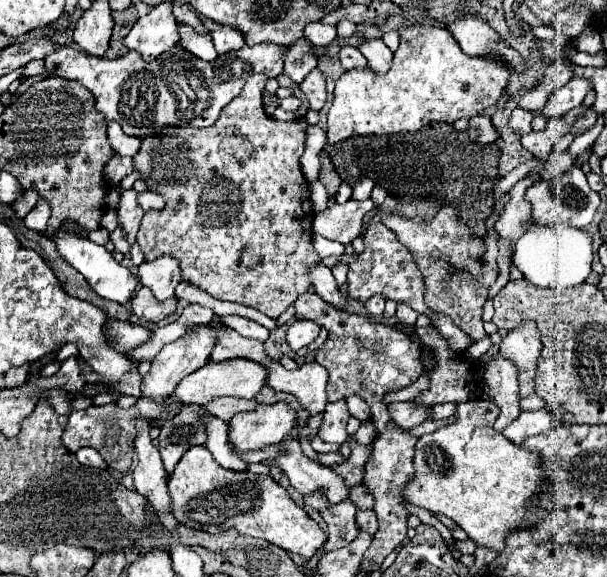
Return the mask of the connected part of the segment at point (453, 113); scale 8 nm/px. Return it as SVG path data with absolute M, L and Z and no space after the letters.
M420 24L400 30L400 48L388 74L378 76L368 66L340 76L334 88L334 102L328 112L328 144L350 136L418 132L432 122L456 122L488 112L506 88L510 70L492 58L466 56L452 34L438 26Z

